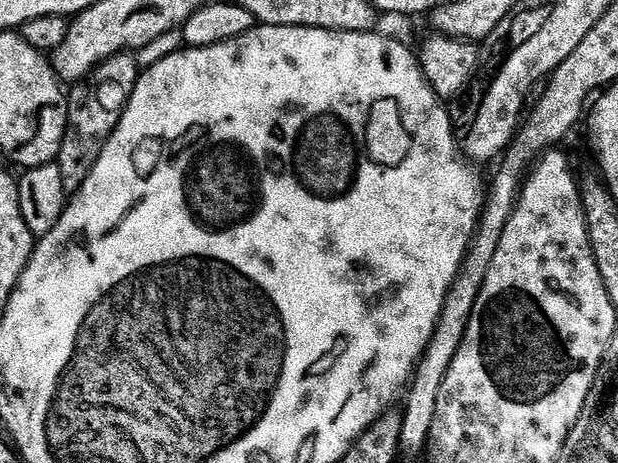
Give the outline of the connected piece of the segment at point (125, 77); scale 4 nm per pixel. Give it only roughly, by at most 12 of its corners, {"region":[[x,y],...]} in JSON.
{"region":[[130,55],[99,63],[70,108],[60,170],[92,173],[140,78]]}

